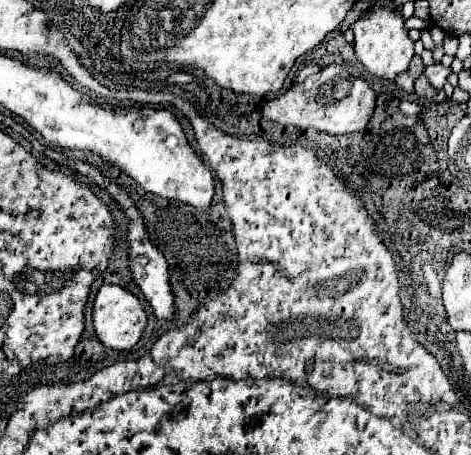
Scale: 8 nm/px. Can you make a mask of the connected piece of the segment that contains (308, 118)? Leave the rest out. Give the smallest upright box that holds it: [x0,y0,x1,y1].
[262,65,376,135]

